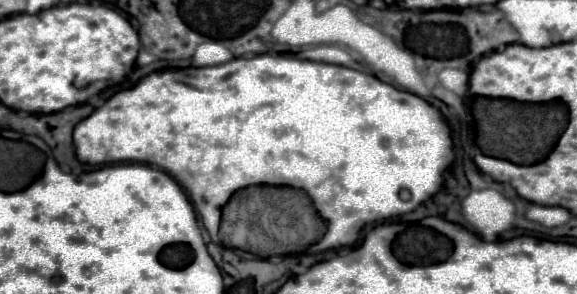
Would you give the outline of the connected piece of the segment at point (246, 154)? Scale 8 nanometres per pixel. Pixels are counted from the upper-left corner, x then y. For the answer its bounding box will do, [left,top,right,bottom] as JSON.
[74,55,454,254]

